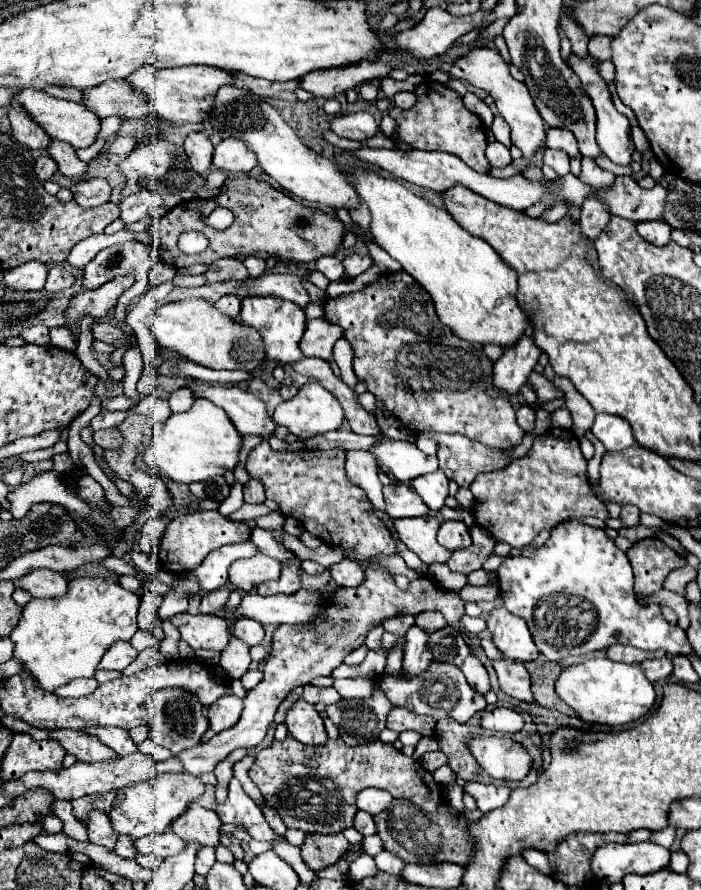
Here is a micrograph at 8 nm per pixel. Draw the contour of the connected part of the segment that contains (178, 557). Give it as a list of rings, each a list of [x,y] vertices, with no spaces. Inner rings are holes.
[[[194,512],[194,514],[178,516],[166,526],[166,532],[160,540],[158,560],[164,566],[164,570],[182,574],[202,564],[202,560],[212,550],[218,550],[220,546],[226,546],[226,544],[246,542],[246,540],[250,540],[250,526],[246,522],[230,522],[218,512]]]

